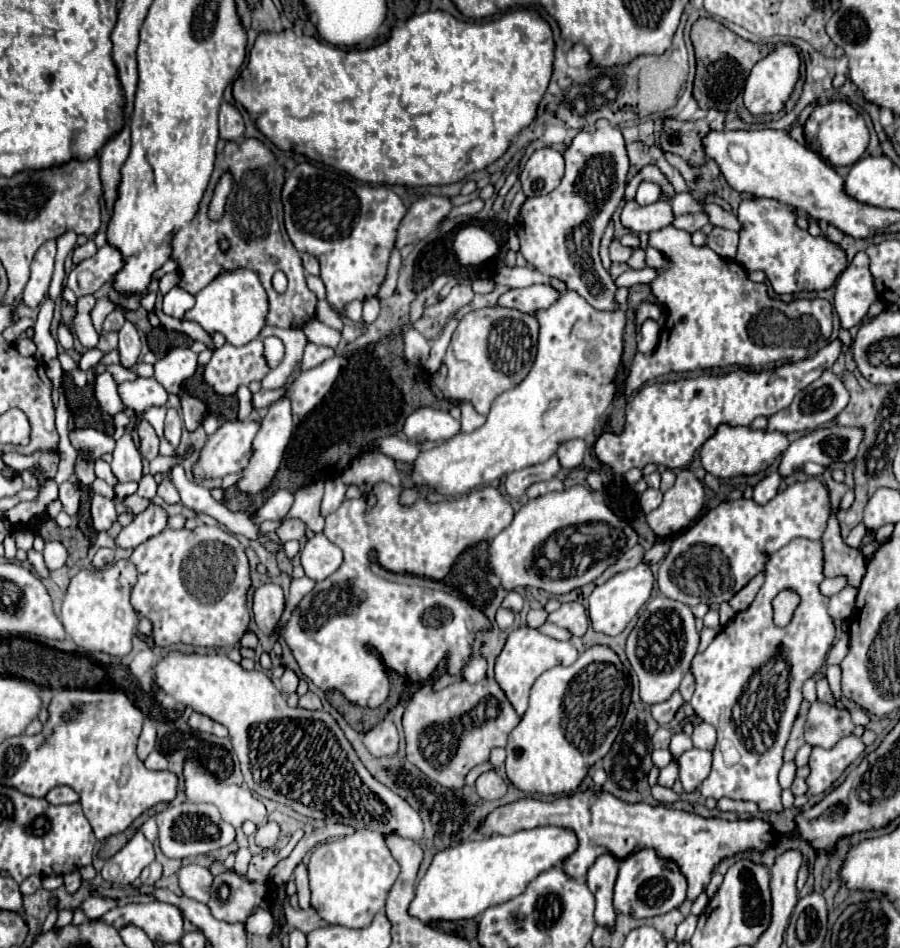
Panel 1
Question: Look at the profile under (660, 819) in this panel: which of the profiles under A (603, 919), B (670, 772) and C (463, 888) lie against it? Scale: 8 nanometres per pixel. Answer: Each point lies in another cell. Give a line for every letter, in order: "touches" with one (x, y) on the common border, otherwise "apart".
A: touches (597, 857)
B: apart
C: touches (541, 825)

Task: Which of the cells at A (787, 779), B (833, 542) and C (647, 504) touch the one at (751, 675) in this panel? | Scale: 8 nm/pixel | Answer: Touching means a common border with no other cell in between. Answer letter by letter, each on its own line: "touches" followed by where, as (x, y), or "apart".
A: touches (778, 774)
B: touches (823, 557)
C: apart

